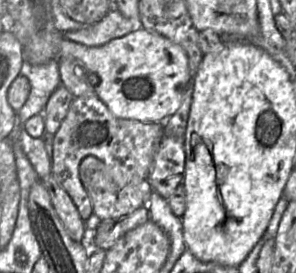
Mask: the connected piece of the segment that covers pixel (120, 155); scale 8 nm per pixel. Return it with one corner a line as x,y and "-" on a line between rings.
96,94
75,97
54,135
51,174
69,194
80,217
86,221
94,212
80,179
81,161
88,156
101,160
120,187
148,180
154,154
164,134
164,123
116,117

